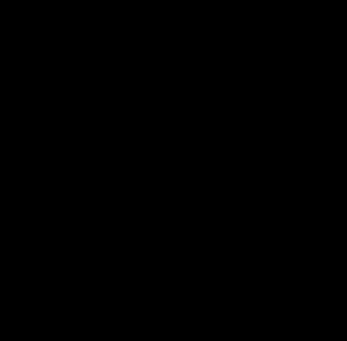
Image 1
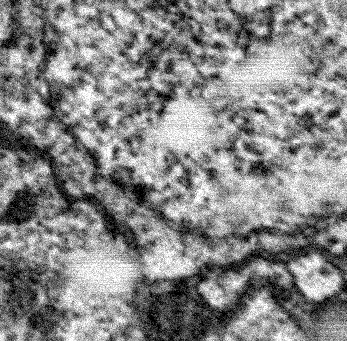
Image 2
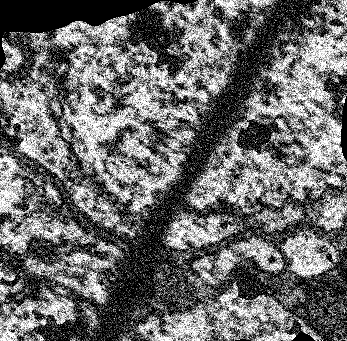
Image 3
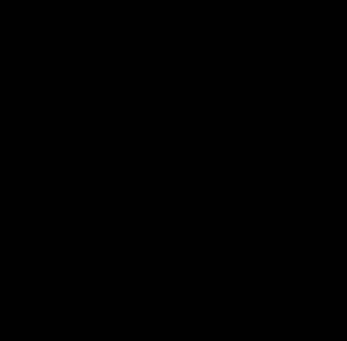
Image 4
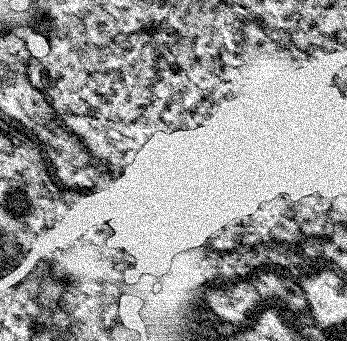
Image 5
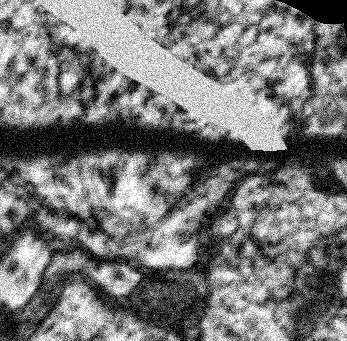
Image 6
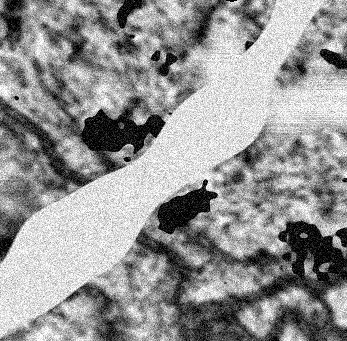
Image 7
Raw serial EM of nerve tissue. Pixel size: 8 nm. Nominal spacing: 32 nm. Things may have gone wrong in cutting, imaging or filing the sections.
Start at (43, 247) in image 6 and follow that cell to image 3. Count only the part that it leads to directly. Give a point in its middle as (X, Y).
(308, 255)

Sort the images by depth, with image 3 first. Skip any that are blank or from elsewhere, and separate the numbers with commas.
3, 7, 5, 2, 6

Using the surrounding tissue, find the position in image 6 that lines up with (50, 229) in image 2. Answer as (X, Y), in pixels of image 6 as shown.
(290, 202)

